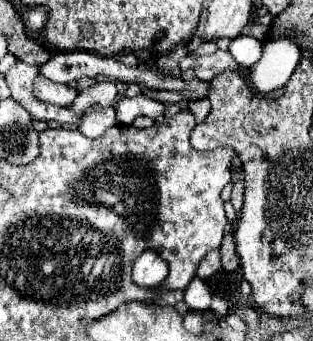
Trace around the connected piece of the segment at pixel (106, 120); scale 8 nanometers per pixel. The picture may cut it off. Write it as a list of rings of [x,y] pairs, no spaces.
[[[107,108],[107,110],[93,110],[83,114],[83,120],[79,124],[79,130],[87,136],[87,138],[97,138],[101,136],[107,128],[117,124],[117,112],[115,108]]]

